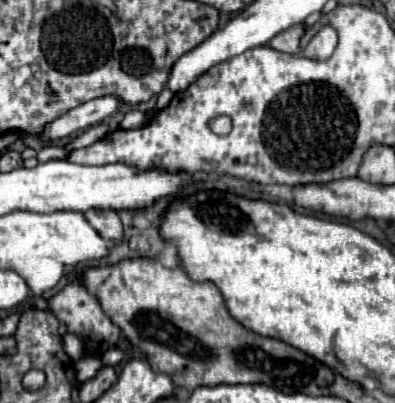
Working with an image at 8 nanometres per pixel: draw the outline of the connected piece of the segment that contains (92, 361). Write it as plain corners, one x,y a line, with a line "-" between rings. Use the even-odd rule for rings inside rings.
84,354
76,364
74,364
74,368
76,368
76,378
78,378
78,382
82,384
82,382
86,382
86,380
90,380
96,372
98,372
98,368
102,366
102,362
100,362
100,358
98,356
90,356
90,354

